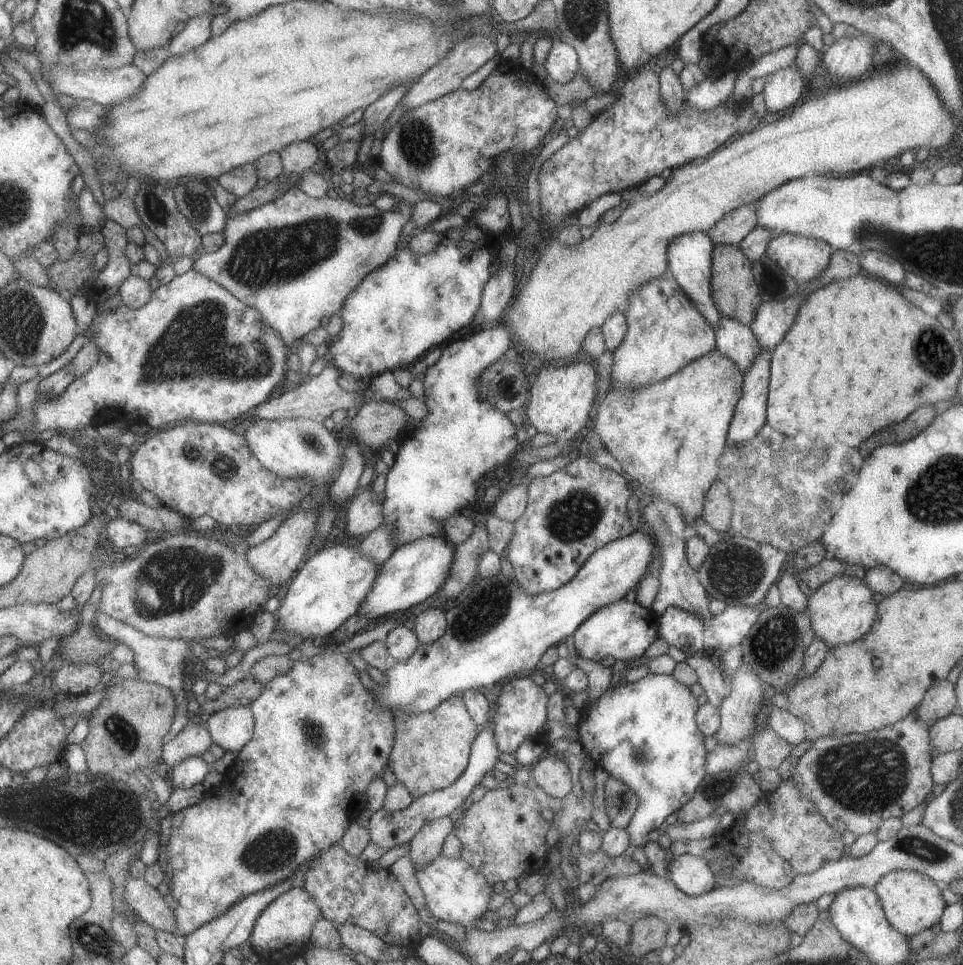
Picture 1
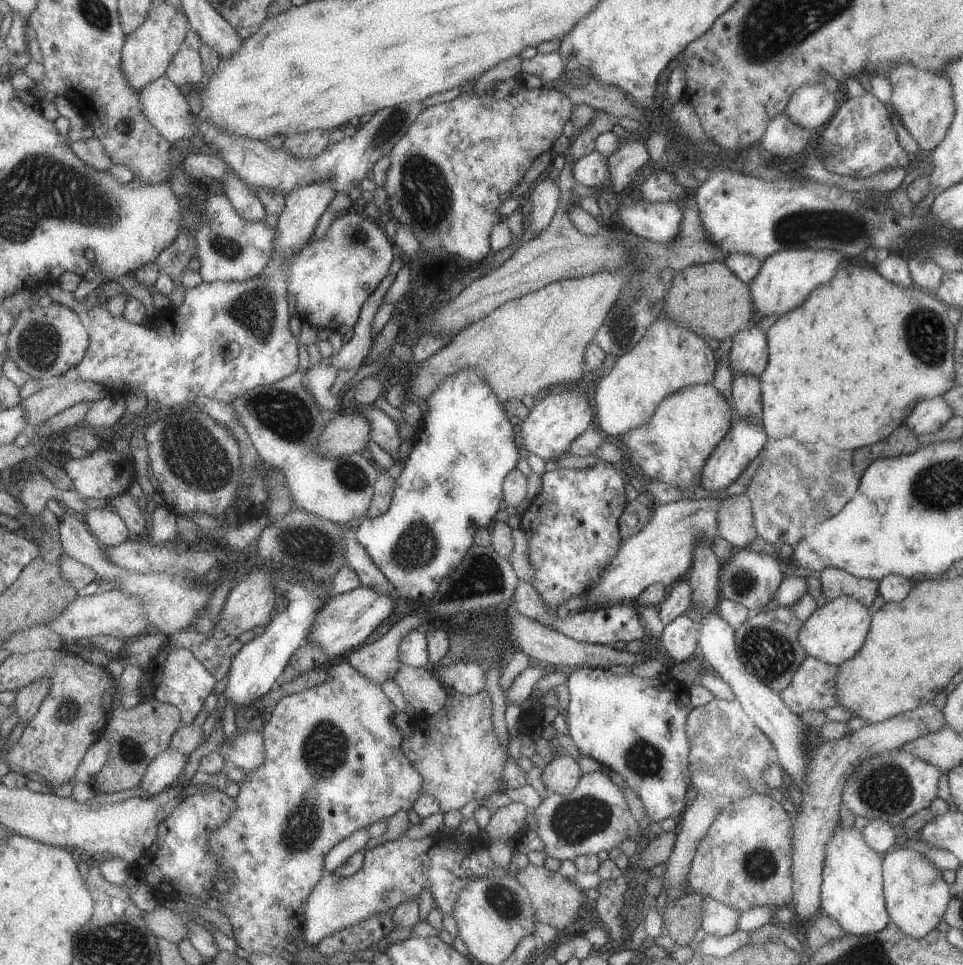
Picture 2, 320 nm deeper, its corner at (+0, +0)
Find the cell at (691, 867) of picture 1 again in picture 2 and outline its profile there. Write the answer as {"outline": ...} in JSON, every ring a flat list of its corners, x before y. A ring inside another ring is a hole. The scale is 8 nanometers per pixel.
{"outline":[[704,896,702,902,702,921,700,927,711,936,729,936,737,928,740,913,722,902]]}

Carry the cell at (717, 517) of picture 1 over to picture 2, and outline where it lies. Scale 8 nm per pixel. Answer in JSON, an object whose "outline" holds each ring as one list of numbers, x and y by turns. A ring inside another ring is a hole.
{"outline":[[745,492,720,500,717,526,718,535,734,548,747,548,758,537,752,522,752,506]]}

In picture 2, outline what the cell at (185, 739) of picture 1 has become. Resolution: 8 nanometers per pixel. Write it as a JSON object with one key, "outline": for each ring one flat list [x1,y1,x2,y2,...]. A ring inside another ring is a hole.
{"outline":[[173,749,164,750,149,764,137,787,145,796,153,796,163,789,180,782,187,756]]}

